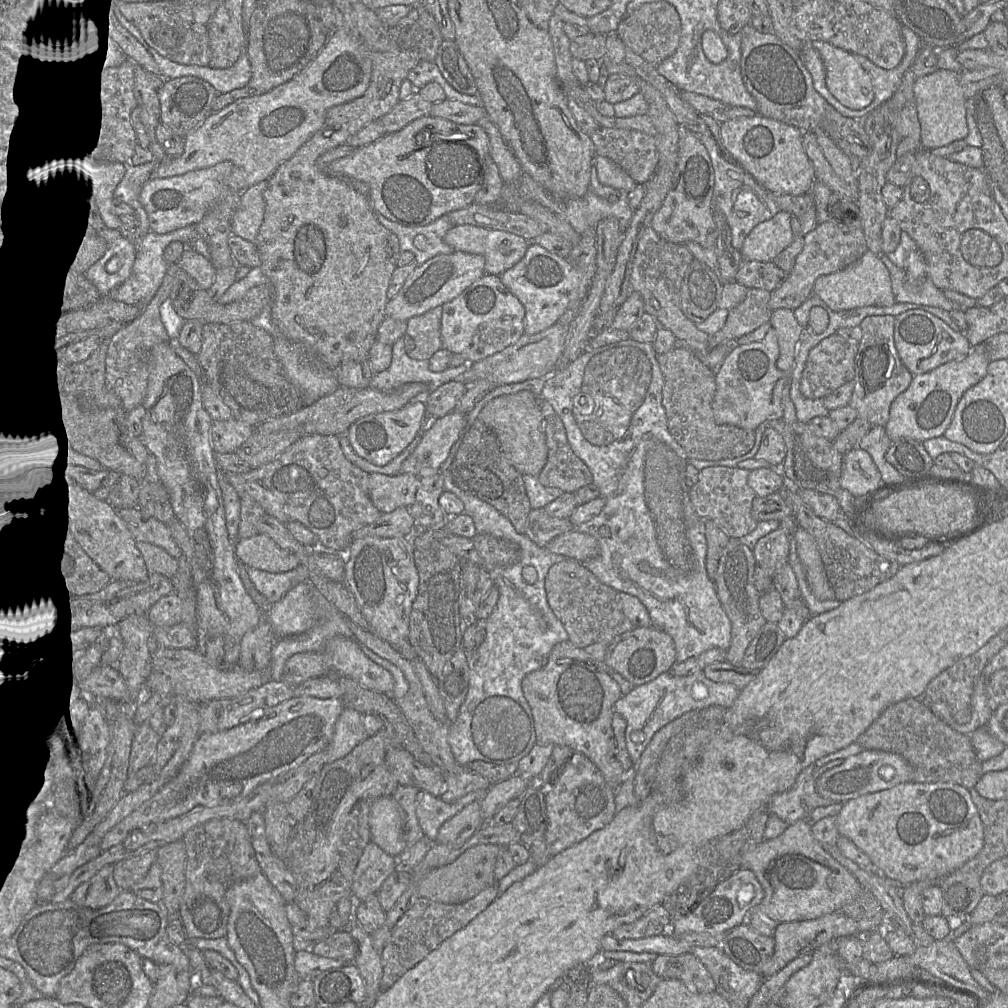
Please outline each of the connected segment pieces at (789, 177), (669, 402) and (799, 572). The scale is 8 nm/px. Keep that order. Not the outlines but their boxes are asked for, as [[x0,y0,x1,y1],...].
[[720,114,814,195],[657,340,754,461],[789,537,841,616]]

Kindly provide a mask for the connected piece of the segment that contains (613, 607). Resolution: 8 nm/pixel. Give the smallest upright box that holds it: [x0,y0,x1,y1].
[545,558,636,648]

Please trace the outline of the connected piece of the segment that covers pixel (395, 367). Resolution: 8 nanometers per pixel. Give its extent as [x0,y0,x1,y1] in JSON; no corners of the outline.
[370,337,469,391]

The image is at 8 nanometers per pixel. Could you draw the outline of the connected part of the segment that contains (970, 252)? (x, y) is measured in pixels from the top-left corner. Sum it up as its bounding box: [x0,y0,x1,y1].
[960,230,1002,267]

